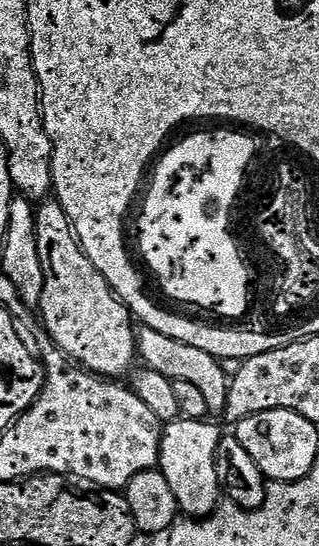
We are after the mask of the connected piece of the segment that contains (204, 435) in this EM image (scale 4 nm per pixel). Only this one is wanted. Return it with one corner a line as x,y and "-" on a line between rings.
175,419
161,429
161,462
159,471
171,490
175,490
177,507
186,517
204,518
217,509
223,493
219,474
215,474
215,454
223,435
208,419

